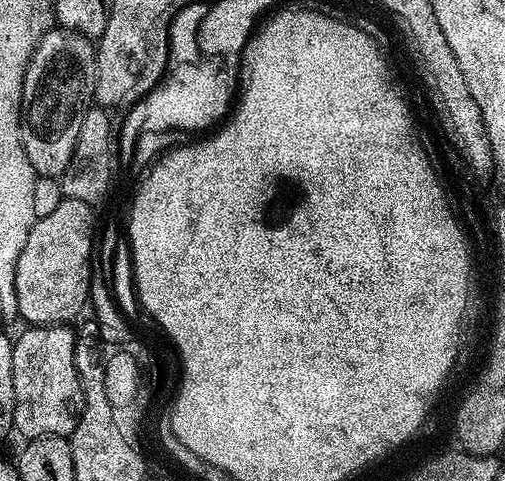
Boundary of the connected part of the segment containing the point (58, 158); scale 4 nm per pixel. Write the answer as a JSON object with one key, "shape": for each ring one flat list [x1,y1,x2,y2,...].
{"shape":[[60,26,42,32,42,39,32,53,24,77,22,112,18,118,24,153,28,153,28,161,32,165,35,176,61,177,66,172,66,166,72,161,72,153,76,149,76,137,80,137,80,125,84,122,84,113,88,113,94,103,97,60,95,44,87,35]]}

